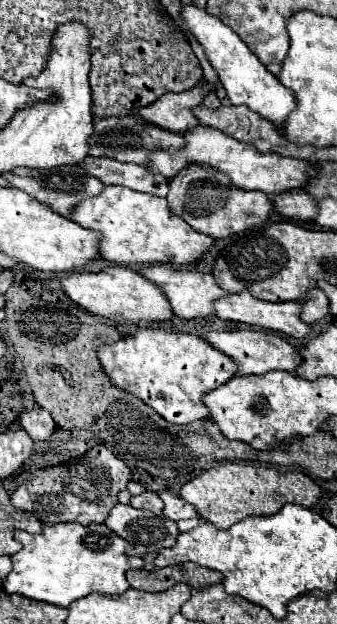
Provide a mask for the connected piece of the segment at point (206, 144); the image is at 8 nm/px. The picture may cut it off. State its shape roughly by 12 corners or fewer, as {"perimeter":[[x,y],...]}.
{"perimeter":[[196,126],[174,156],[150,154],[150,172],[174,178],[210,164],[234,186],[268,196],[304,186],[308,160],[262,154]]}

